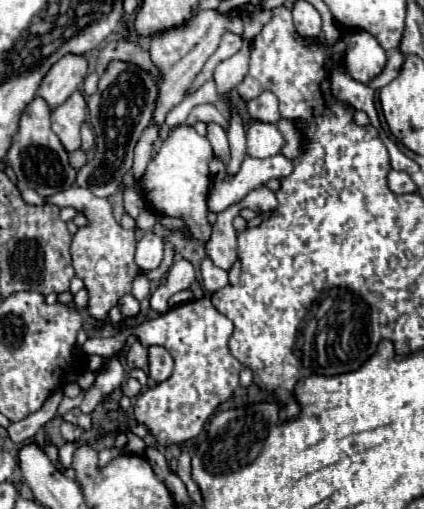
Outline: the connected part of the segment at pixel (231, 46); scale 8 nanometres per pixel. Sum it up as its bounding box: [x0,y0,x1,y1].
[186,33,242,95]

